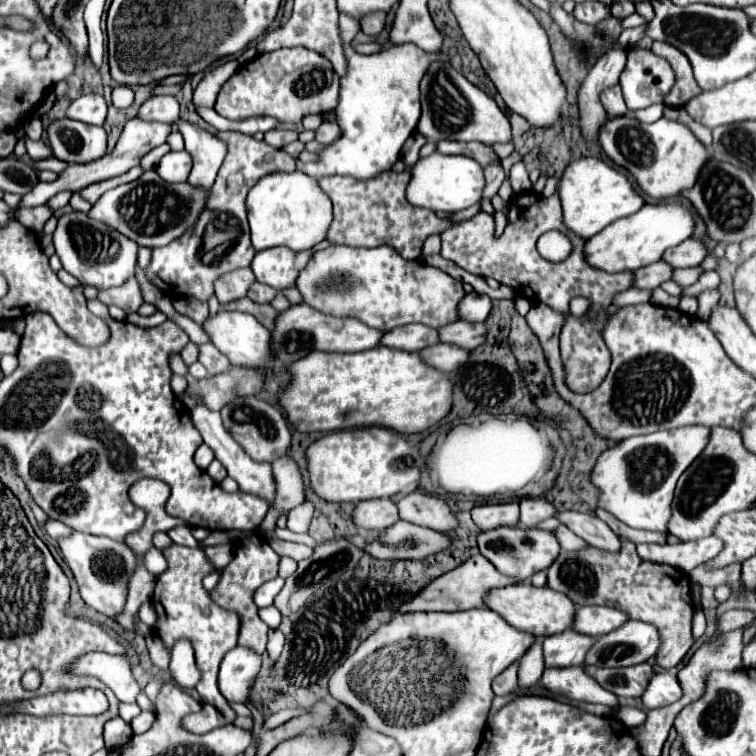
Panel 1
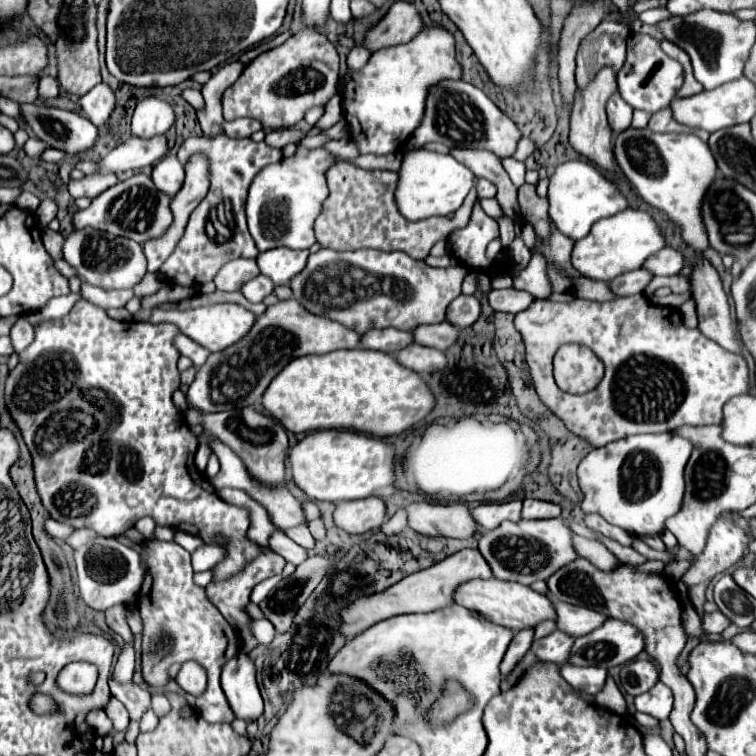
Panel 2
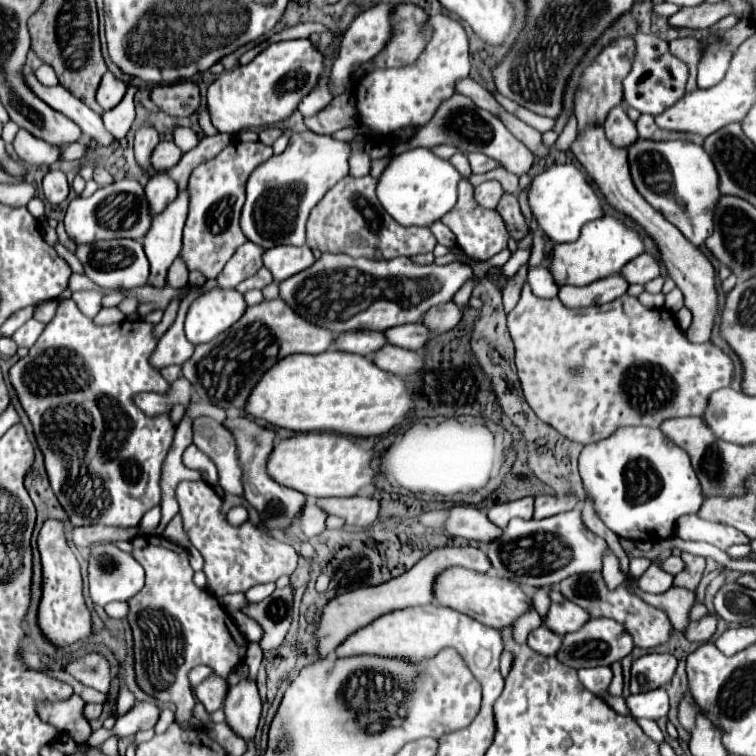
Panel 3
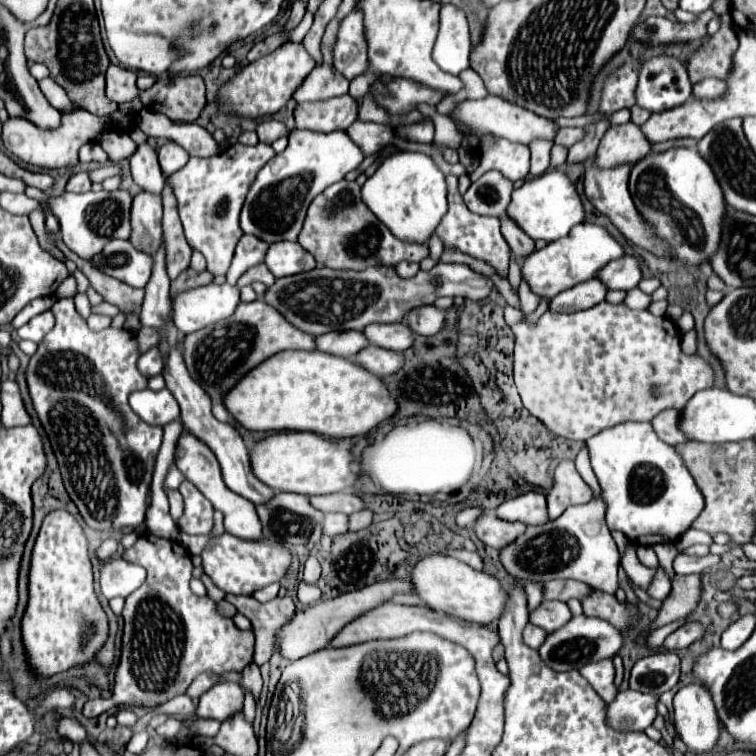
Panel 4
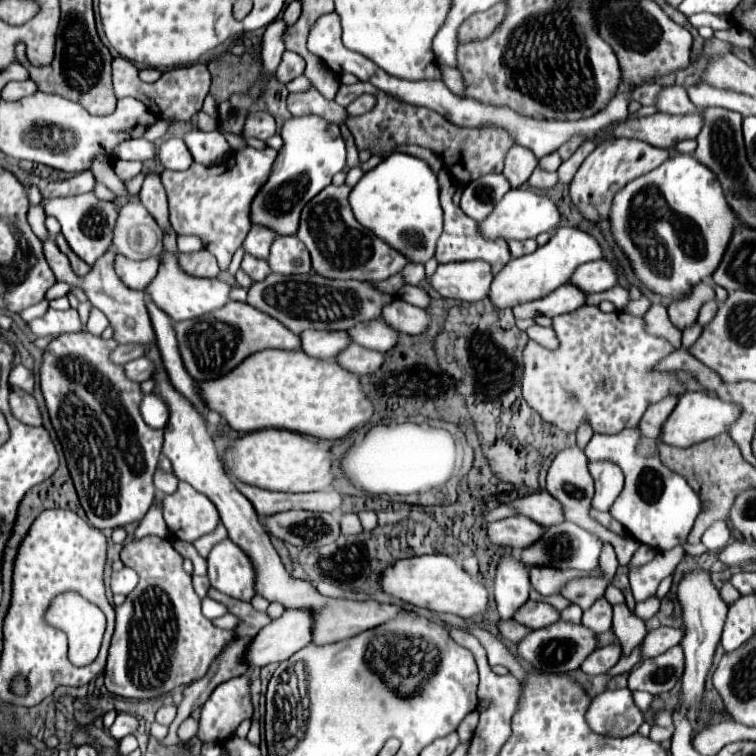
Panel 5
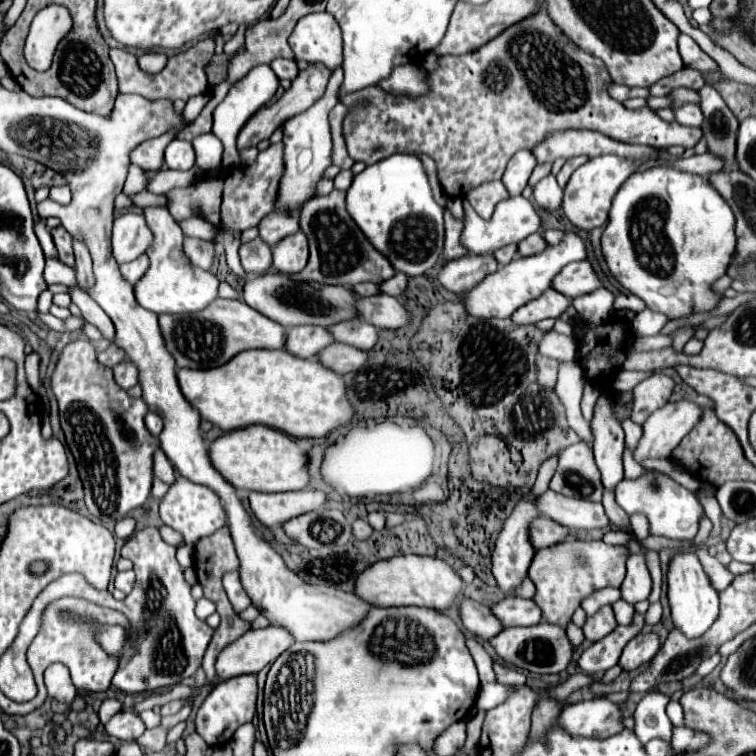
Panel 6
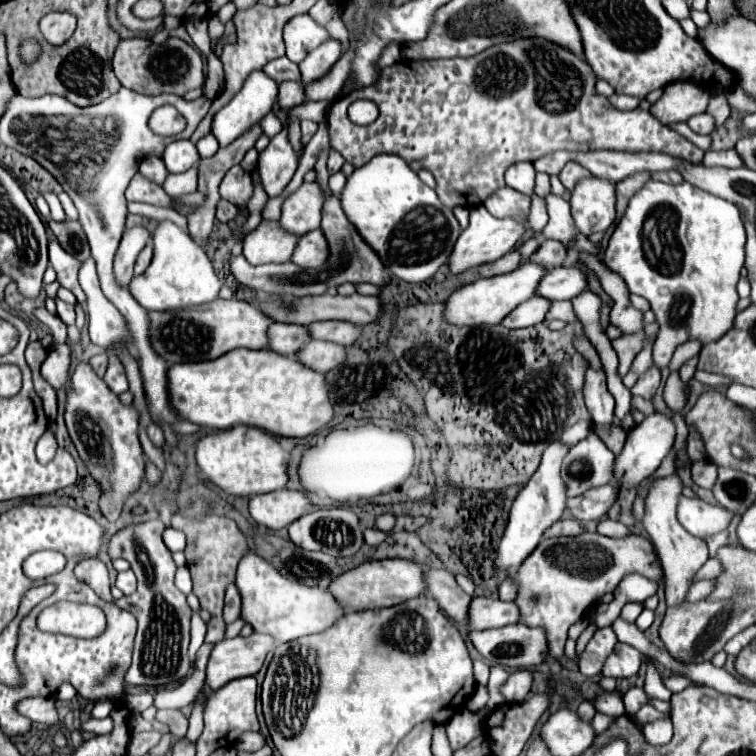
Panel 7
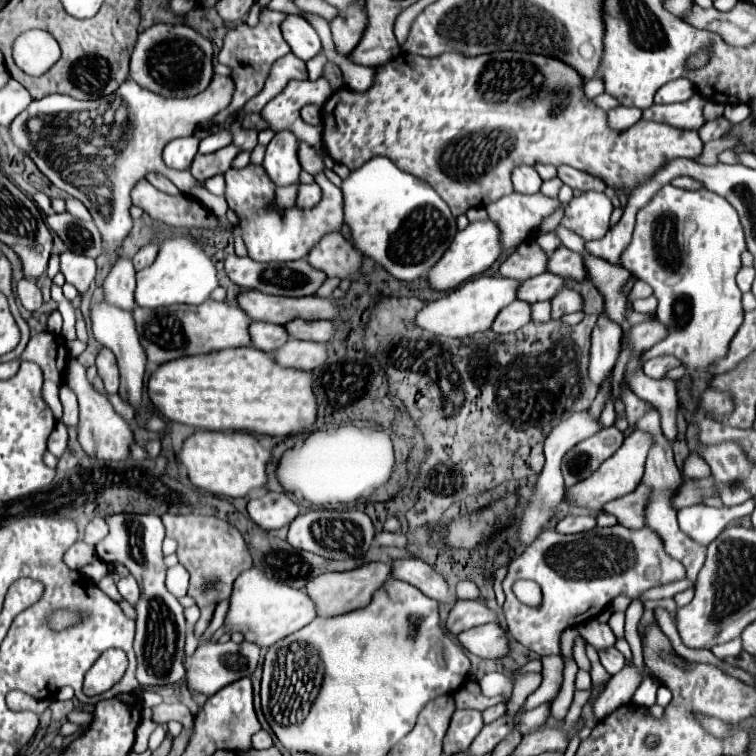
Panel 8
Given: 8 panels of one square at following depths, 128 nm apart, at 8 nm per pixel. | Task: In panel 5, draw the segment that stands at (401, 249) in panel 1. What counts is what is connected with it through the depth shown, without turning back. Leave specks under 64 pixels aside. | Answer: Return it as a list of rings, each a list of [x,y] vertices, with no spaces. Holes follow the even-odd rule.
[[[346,184],[342,186],[326,186],[320,194],[316,194],[308,204],[306,210],[302,210],[300,226],[298,226],[298,238],[306,244],[310,258],[312,258],[312,270],[324,278],[332,280],[386,280],[394,274],[398,274],[408,260],[392,250],[386,242],[382,242],[378,236],[374,236],[370,230],[366,230],[354,216],[352,208],[348,204],[348,194],[352,188]]]

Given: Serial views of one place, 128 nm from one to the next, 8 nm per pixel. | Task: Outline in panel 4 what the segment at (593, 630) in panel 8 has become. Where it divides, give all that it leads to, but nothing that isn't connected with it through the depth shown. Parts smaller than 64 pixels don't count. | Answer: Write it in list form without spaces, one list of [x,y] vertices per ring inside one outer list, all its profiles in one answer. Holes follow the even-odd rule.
[[[658,568],[654,580],[652,580],[650,588],[648,588],[648,596],[650,596],[652,600],[660,600],[660,602],[662,602],[662,600],[670,594],[670,590],[672,590],[672,586],[670,586],[668,574],[666,574],[662,568]],[[604,658],[602,662],[586,664],[582,666],[580,674],[592,684],[592,688],[600,694],[604,702],[610,702],[616,696],[616,686],[614,686],[614,664],[612,658]]]

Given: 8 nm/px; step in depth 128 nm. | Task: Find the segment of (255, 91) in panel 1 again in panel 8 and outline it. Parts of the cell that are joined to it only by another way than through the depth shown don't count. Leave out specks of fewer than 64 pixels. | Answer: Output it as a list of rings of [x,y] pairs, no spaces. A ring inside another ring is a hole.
[[[292,52],[286,54],[284,58],[280,58],[274,66],[272,66],[272,72],[266,80],[266,86],[264,90],[254,96],[246,106],[244,110],[246,112],[260,112],[264,108],[266,102],[270,102],[276,94],[280,94],[286,84],[290,80],[308,80],[308,72],[306,72],[306,62],[302,62],[300,58],[296,58]]]

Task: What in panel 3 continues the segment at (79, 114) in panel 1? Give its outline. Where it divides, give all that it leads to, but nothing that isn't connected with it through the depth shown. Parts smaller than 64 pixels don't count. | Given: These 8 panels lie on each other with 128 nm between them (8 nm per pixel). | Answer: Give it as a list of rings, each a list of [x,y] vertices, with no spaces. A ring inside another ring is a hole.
[[[106,72],[100,82],[100,88],[96,92],[96,100],[104,110],[112,110],[124,98],[126,88],[128,88],[126,80],[116,78],[112,72]]]

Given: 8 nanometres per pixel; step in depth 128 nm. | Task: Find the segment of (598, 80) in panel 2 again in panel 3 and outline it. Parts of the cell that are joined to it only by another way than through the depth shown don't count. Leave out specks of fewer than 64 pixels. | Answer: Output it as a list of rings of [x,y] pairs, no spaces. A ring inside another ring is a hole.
[[[592,126],[588,128],[580,138],[574,140],[572,144],[572,154],[580,160],[580,164],[586,168],[588,176],[596,182],[602,198],[618,212],[622,212],[624,216],[630,216],[656,244],[658,252],[660,252],[660,262],[666,268],[668,276],[676,282],[676,286],[682,290],[684,294],[684,304],[686,308],[694,314],[692,326],[686,330],[686,336],[690,338],[690,342],[694,344],[702,344],[710,340],[712,334],[712,324],[716,318],[716,290],[714,290],[714,268],[710,264],[710,260],[698,250],[694,248],[676,226],[670,226],[670,222],[656,212],[634,188],[632,178],[630,178],[630,170],[628,170],[628,154],[626,150],[614,148],[606,136],[604,136],[604,128],[602,126]]]

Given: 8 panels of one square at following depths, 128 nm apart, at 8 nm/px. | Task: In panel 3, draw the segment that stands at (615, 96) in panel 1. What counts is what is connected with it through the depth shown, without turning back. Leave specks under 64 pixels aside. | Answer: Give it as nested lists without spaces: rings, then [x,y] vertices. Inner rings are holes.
[[[616,106],[614,110],[610,110],[604,122],[604,132],[606,132],[606,138],[618,148],[626,148],[630,146],[630,142],[638,140],[636,124],[626,116],[622,106]]]

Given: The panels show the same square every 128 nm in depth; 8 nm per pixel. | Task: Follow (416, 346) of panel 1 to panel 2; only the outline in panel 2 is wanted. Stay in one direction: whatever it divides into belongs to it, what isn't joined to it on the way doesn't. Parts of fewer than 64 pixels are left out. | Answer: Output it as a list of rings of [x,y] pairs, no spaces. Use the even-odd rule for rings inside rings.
[[[396,328],[368,330],[368,334],[362,334],[362,348],[386,352],[386,354],[396,354],[408,344],[412,344],[412,334]]]

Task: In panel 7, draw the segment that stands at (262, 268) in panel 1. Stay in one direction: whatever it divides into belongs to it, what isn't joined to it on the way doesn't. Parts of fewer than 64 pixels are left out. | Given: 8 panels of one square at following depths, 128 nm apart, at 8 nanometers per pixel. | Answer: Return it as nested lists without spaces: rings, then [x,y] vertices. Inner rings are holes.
[[[318,228],[300,238],[300,242],[294,250],[292,262],[298,266],[318,268],[318,266],[322,266],[322,262],[326,262],[328,254],[330,252],[326,246],[326,238],[322,238],[322,228]]]

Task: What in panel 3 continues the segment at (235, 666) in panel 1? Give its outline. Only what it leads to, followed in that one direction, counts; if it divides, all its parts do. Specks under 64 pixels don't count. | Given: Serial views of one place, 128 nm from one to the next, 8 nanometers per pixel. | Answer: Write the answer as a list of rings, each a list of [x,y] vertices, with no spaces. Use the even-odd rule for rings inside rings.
[[[244,680],[236,686],[230,686],[226,702],[224,702],[224,714],[226,724],[232,728],[234,734],[238,734],[242,740],[252,740],[258,730],[260,720],[260,696],[254,682]]]

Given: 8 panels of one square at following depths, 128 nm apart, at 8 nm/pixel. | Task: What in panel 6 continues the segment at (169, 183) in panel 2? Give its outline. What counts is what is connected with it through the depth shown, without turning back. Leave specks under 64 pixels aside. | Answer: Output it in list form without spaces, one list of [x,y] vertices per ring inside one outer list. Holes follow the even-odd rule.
[[[126,212],[124,216],[118,216],[114,220],[112,248],[118,264],[132,262],[140,254],[144,254],[150,242],[152,242],[152,232],[140,212]]]

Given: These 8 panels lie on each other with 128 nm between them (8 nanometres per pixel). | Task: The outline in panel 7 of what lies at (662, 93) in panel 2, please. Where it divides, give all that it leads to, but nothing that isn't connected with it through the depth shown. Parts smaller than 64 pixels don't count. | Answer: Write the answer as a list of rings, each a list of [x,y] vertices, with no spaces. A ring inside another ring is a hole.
[[[698,114],[694,118],[690,118],[688,126],[696,132],[696,134],[712,134],[714,126],[714,118],[710,118],[710,114]]]

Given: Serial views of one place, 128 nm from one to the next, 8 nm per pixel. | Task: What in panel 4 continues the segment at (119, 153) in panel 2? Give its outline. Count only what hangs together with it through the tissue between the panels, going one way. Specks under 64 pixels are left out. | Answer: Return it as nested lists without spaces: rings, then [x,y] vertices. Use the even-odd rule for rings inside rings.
[[[166,142],[158,150],[158,160],[160,160],[164,176],[178,172],[182,166],[186,166],[188,158],[190,158],[190,154],[186,154],[186,150],[182,146],[178,146],[176,142]]]

